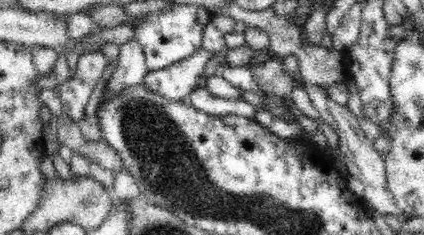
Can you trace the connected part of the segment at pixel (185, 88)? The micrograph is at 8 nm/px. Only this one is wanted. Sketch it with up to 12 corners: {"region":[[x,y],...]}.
{"region":[[192,57],[149,71],[143,81],[172,101],[186,102],[214,57]]}

